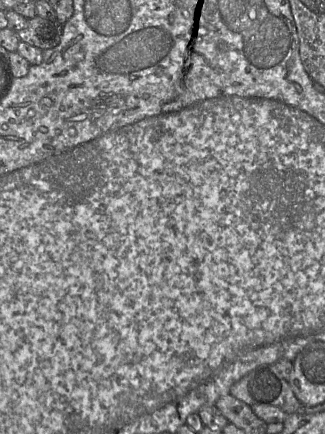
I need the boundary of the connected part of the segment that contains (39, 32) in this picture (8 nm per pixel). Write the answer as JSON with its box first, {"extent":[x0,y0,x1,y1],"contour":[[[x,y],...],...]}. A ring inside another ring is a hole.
{"extent":[17,16,64,50],"contour":[[[35,16],[28,19],[25,28],[17,32],[20,41],[48,50],[56,47],[61,40],[64,24],[57,20]]]}

